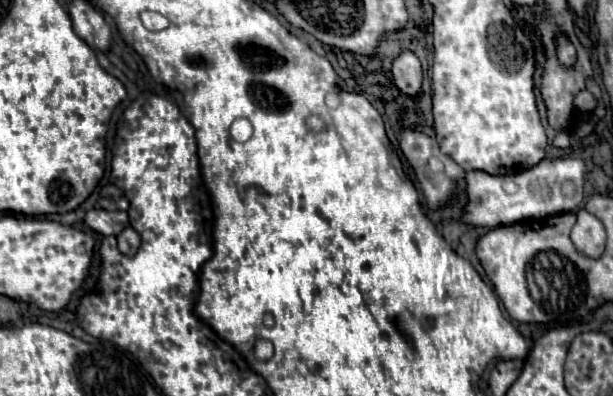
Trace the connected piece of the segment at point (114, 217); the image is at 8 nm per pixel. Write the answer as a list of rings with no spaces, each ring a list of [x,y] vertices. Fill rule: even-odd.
[[[90,209],[86,213],[86,219],[84,221],[96,233],[102,233],[102,235],[118,235],[124,227],[128,227],[128,213],[126,211]]]

